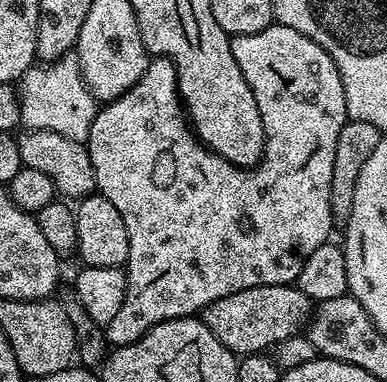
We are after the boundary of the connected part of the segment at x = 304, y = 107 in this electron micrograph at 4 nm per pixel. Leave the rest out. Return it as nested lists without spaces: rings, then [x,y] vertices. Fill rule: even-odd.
[[[272,23],[266,30],[258,30],[258,34],[242,34],[231,37],[234,58],[245,74],[250,74],[250,83],[254,90],[254,102],[258,102],[258,114],[262,114],[264,127],[264,155],[254,168],[240,168],[231,164],[226,158],[211,152],[196,138],[196,133],[190,127],[190,121],[185,113],[180,99],[180,91],[176,85],[176,68],[165,56],[149,59],[146,70],[126,94],[116,100],[109,100],[97,111],[94,122],[90,126],[90,134],[86,147],[90,154],[90,162],[94,166],[96,192],[114,202],[118,214],[122,214],[122,222],[126,222],[126,230],[130,234],[130,254],[126,271],[128,274],[128,297],[122,302],[122,310],[104,328],[104,337],[112,348],[121,348],[130,342],[138,342],[142,334],[146,334],[163,320],[177,320],[183,316],[196,316],[203,313],[210,302],[218,298],[226,298],[226,294],[238,294],[238,290],[246,290],[254,286],[267,284],[292,284],[302,270],[306,258],[318,250],[318,246],[329,243],[334,227],[332,211],[330,210],[330,178],[334,174],[334,146],[338,146],[338,134],[342,134],[342,126],[347,124],[346,94],[342,86],[342,78],[334,58],[318,46],[306,34],[298,34],[298,30],[290,30],[285,24]]]

